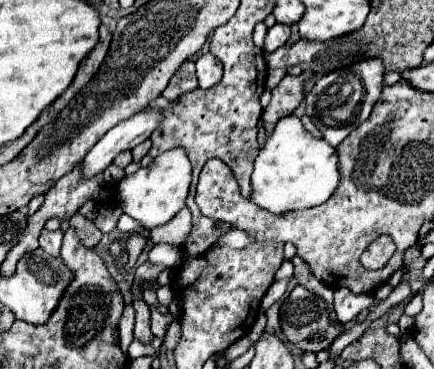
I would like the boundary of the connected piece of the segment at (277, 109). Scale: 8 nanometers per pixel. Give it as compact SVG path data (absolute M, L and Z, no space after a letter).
M303 72L301 76L285 76L273 90L271 90L271 102L263 110L261 120L267 130L267 134L273 132L277 120L283 116L293 114L293 110L303 100L303 84L311 78L309 72Z

